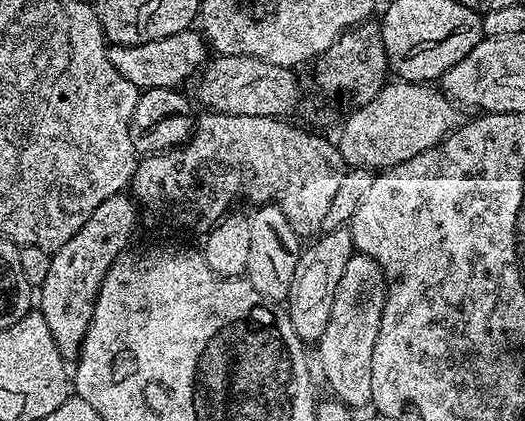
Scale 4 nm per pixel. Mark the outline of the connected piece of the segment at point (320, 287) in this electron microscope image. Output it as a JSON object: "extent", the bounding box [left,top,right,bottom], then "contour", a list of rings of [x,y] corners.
{"extent":[285,227,356,345],"contour":[[[347,227],[320,234],[308,243],[311,244],[308,247],[306,244],[299,252],[295,276],[285,300],[285,310],[293,321],[293,329],[300,341],[304,345],[315,345],[325,333],[325,325],[329,325],[329,313],[333,313],[333,297],[341,281],[341,273],[345,273],[345,265],[356,254],[356,250]]]}

